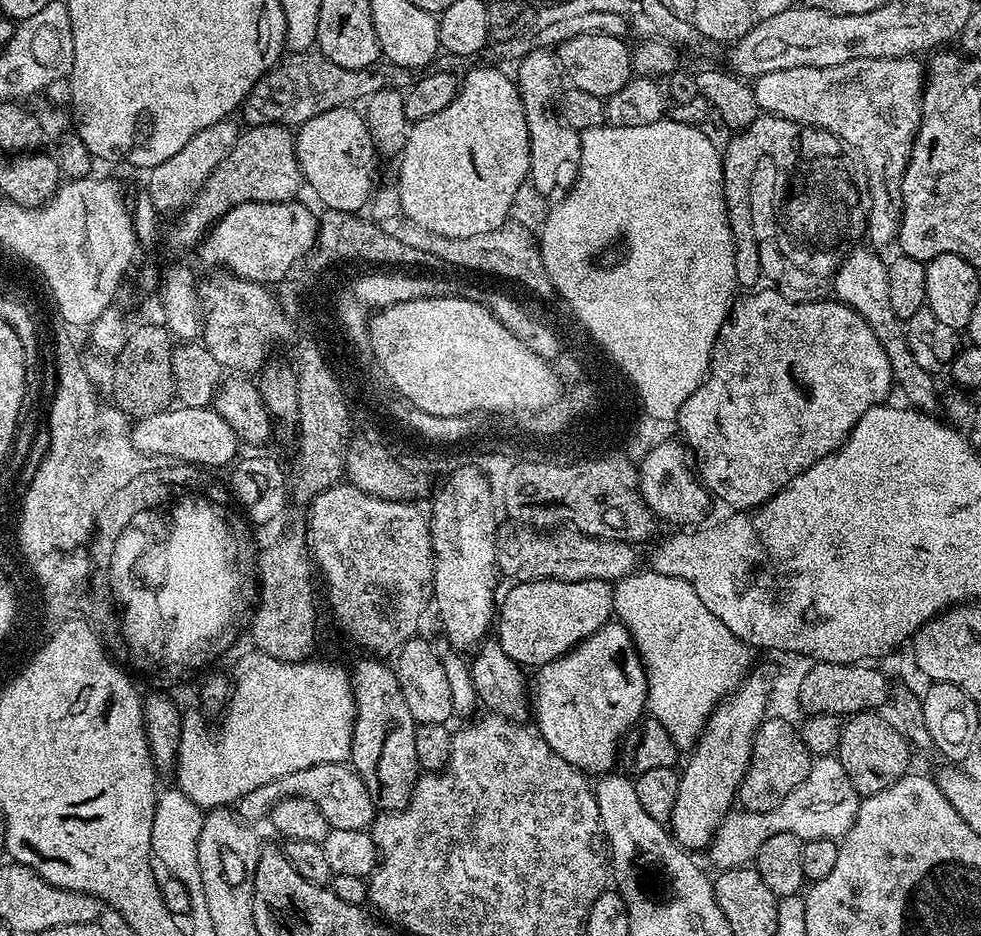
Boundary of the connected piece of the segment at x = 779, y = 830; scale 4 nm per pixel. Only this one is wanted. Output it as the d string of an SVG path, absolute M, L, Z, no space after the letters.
M832 754L813 759L812 768L806 778L777 808L765 812L733 810L725 816L718 830L712 835L712 842L706 849L706 855L717 864L717 869L743 868L755 861L758 850L766 838L774 834L794 834L800 840L839 841L854 826L854 818L860 809L862 797L854 790L854 782L846 778L842 762Z

